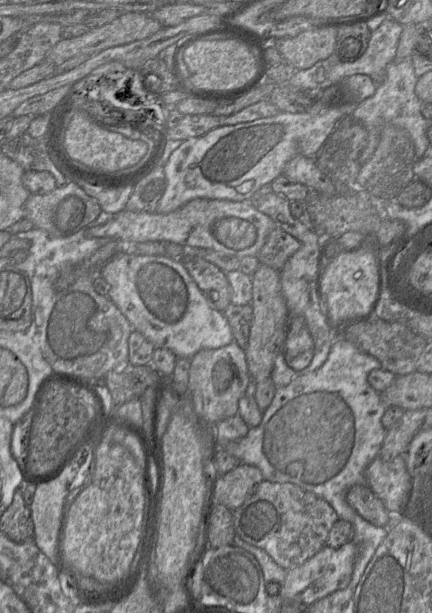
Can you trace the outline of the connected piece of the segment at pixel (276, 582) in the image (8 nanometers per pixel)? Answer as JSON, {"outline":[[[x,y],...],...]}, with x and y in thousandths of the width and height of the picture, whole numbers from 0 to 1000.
{"outline":[[[544,869],[539,891],[565,896],[597,915],[613,946],[616,964],[623,971],[644,971],[655,956],[664,931],[646,923],[616,899],[567,884]]]}

